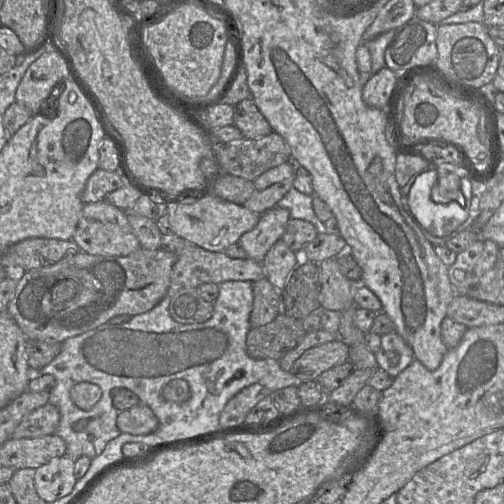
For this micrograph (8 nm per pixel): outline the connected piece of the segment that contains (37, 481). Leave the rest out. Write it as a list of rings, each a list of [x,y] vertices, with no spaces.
[[[68,455],[55,457],[35,470],[34,487],[46,503],[68,495],[75,483],[75,460]]]

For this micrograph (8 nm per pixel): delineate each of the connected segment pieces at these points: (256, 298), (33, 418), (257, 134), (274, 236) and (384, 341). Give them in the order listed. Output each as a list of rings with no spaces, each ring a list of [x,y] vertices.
[[[266,278],[252,282],[253,308],[250,314],[251,328],[273,321],[282,312],[281,292]]]
[[[49,402],[23,418],[11,438],[36,438],[52,435],[60,422],[59,410]]]
[[[251,97],[234,106],[233,125],[240,130],[244,139],[259,139],[272,132],[270,124],[261,114]]]
[[[278,206],[262,213],[258,224],[238,241],[247,258],[262,262],[270,248],[281,239],[290,218],[289,210]]]
[[[395,331],[381,335],[381,345],[375,356],[378,367],[393,378],[415,359],[412,348]]]

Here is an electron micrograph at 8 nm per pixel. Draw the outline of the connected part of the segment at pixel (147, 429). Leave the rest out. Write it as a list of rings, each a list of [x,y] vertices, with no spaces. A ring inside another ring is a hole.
[[[139,404],[121,411],[117,416],[116,425],[122,433],[146,435],[158,429],[159,420],[148,406]]]

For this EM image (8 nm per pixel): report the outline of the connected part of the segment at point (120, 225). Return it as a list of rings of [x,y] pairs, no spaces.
[[[105,200],[84,204],[72,240],[81,252],[94,256],[124,257],[141,248],[128,222],[126,212]]]

